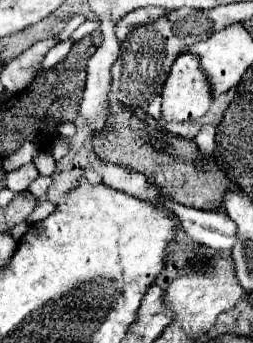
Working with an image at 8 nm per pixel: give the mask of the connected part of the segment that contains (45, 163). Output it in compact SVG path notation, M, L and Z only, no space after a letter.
M40 152L34 159L34 164L40 175L51 176L56 171L56 163L52 156L47 153Z

